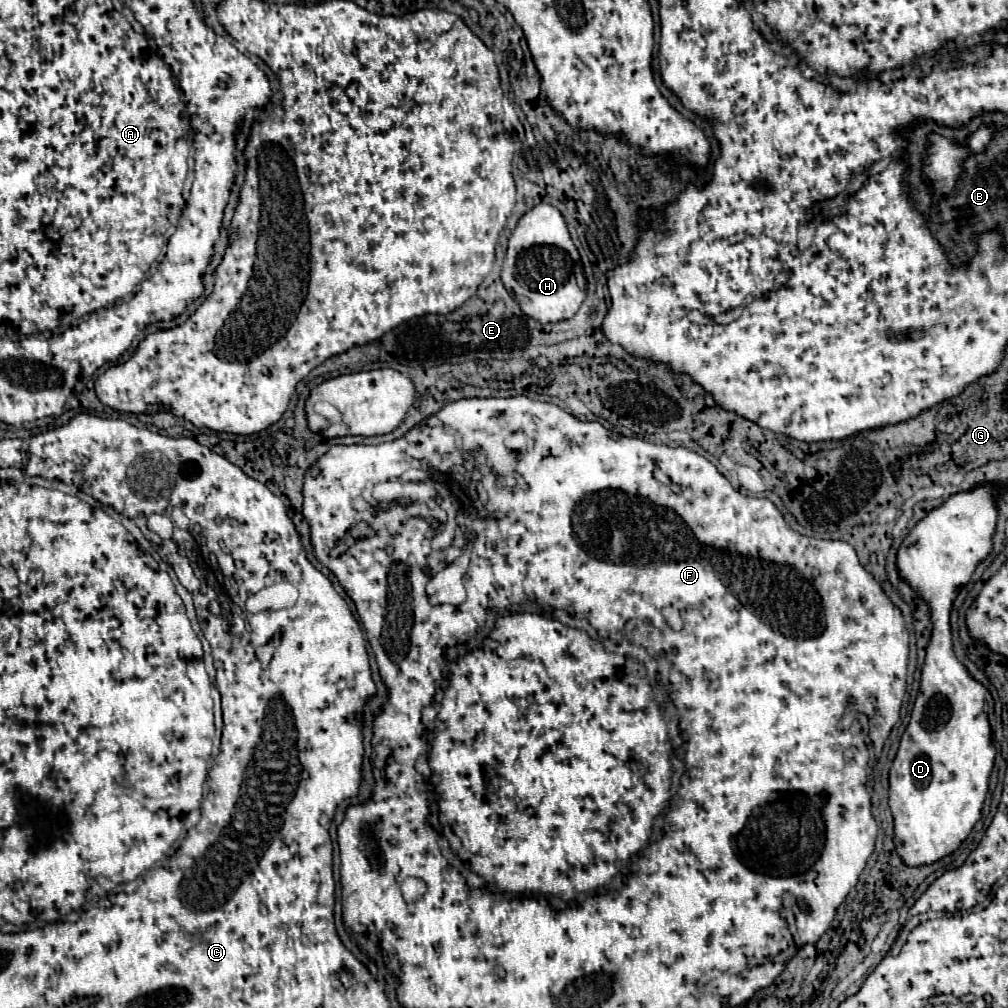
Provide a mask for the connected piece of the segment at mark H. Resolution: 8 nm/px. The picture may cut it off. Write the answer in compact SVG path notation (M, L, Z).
M541 203L519 219L513 235L509 237L501 279L507 291L515 295L521 311L539 323L571 319L579 311L585 299L587 279L579 251L569 235L567 221L557 207Z

